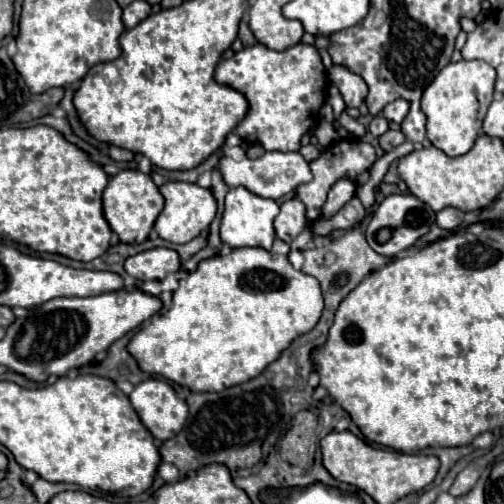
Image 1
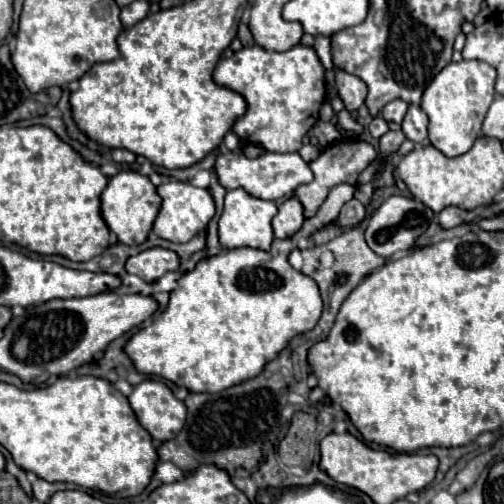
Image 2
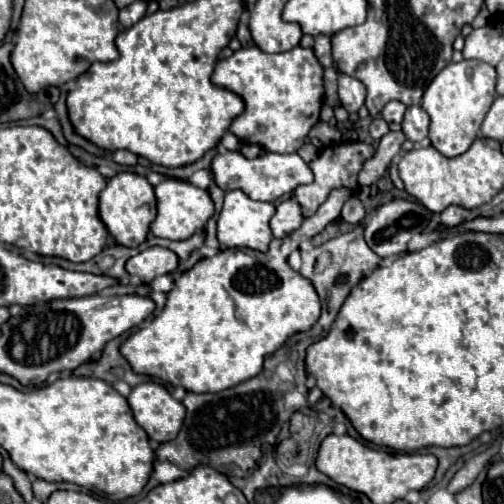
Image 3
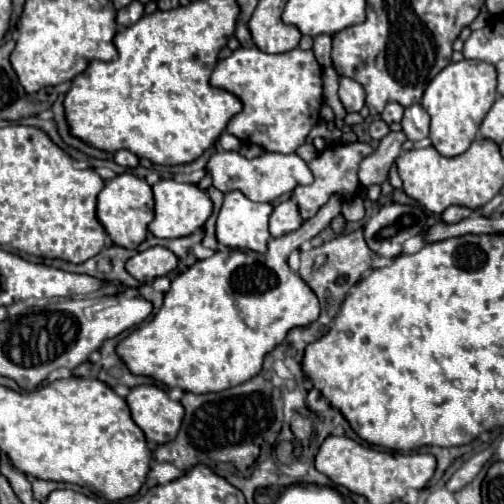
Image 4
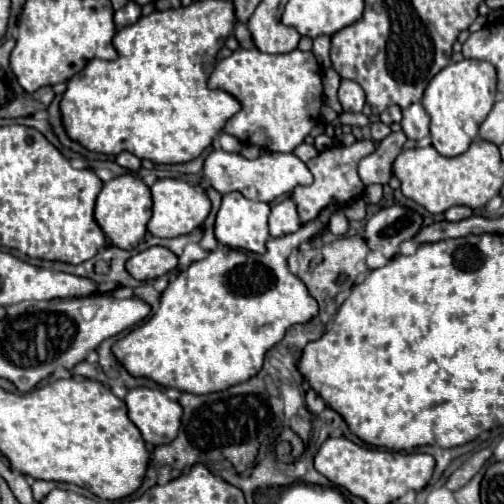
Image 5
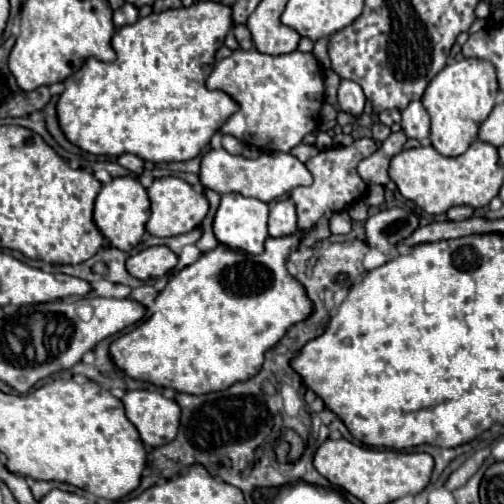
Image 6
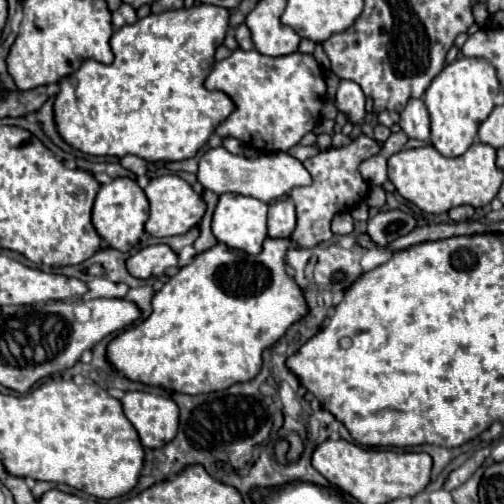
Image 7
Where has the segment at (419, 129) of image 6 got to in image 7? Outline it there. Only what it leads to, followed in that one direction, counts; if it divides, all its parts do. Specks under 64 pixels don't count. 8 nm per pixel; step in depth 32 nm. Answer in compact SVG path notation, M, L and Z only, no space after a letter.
M410 100L400 112L400 128L408 138L428 140L430 138L430 116L422 100Z

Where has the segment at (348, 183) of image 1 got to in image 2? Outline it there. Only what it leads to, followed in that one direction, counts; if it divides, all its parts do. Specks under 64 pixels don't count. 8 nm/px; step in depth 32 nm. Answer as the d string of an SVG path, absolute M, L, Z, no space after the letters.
M338 184L332 188L318 214L314 218L308 218L292 240L276 238L270 252L258 248L234 248L200 260L192 272L186 272L178 280L178 288L170 294L168 308L158 314L153 322L149 322L149 319L144 321L136 334L128 340L124 350L134 360L136 368L144 374L160 376L168 382L174 382L176 386L184 386L190 392L222 392L224 388L258 376L262 368L274 360L294 336L312 330L322 314L320 290L310 276L304 276L288 264L290 250L296 248L298 236L312 236L330 224L338 216L340 208L354 196L354 190L356 186L352 184Z

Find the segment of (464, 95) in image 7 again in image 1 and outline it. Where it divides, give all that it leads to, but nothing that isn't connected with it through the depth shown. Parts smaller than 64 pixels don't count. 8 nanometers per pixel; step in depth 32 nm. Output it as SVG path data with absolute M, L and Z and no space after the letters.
M460 60L444 66L422 94L422 112L426 114L428 140L448 156L462 156L480 134L482 120L492 102L496 70L482 60Z

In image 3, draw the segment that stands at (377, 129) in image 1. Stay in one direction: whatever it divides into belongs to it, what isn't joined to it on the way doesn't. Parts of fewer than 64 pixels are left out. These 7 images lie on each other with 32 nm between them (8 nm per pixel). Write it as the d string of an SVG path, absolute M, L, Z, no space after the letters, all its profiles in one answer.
M374 118L370 124L370 136L374 140L380 140L384 134L388 134L388 124L382 118Z

